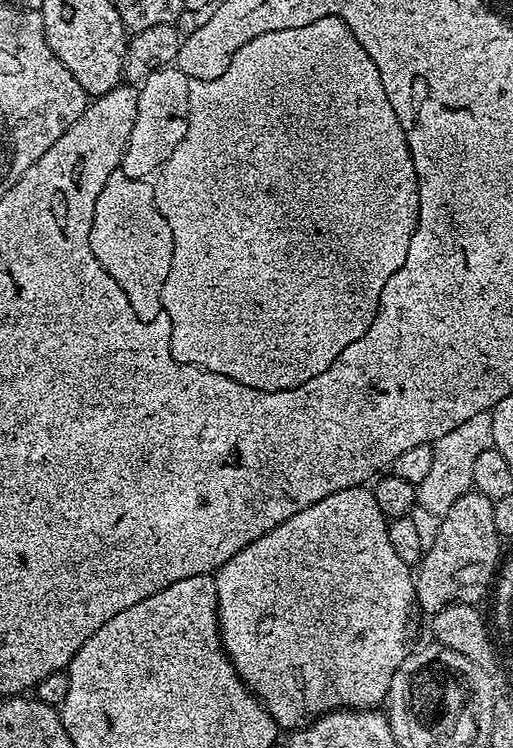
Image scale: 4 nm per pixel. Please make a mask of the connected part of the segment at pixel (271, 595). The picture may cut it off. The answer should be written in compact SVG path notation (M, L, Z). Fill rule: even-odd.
M371 487L338 490L322 498L322 502L306 506L306 510L294 514L294 518L286 518L286 522L274 526L269 532L262 534L262 538L250 542L250 546L238 550L238 554L234 554L221 568L216 569L216 622L220 625L220 643L241 682L258 697L264 709L272 716L277 729L303 728L305 724L315 720L317 716L325 716L327 712L376 710L387 701L393 674L398 666L402 666L408 653L413 651L412 615L417 615L418 612L414 572L409 564L398 558L394 546L390 546L389 523L390 520L378 508Z

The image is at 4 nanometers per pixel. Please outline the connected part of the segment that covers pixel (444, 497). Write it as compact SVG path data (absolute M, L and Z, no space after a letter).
M483 412L474 414L474 418L469 418L467 422L462 422L462 426L450 430L450 434L442 434L436 443L432 445L434 462L430 465L430 471L426 473L426 478L415 489L416 503L419 511L429 512L433 518L445 516L462 498L462 494L473 491L472 479L474 478L474 462L482 450L493 447L492 443L492 413Z

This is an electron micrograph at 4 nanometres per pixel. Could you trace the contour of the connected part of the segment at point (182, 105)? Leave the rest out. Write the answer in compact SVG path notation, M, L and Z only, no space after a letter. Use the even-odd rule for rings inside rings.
M175 66L160 68L141 81L134 127L121 160L120 169L126 175L134 179L151 177L181 142L189 122L189 82L190 78Z

